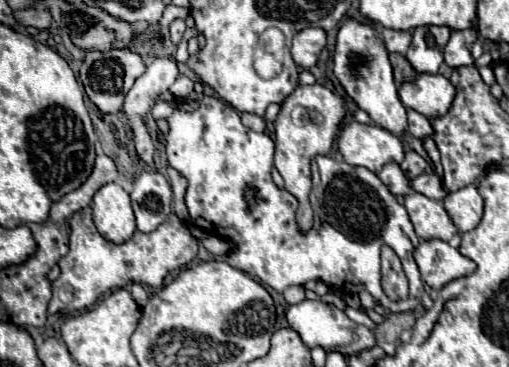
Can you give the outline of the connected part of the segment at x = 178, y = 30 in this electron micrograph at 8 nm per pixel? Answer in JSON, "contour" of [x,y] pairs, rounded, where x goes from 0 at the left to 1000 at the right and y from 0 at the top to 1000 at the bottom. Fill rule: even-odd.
{"contour":[[[342,54],[342,60],[334,65],[334,109],[338,109],[342,125],[350,125],[350,114],[354,114],[358,98],[361,98],[361,87],[365,87],[361,54]]]}

